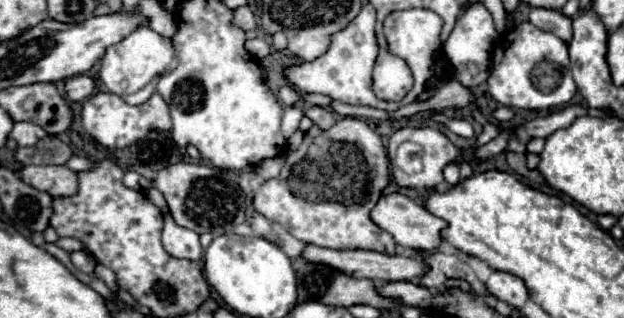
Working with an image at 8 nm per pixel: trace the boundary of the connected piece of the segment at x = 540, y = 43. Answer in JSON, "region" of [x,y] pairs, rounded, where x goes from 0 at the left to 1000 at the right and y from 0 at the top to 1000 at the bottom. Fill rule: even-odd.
{"region":[[[833,72],[821,91],[814,91],[804,116],[801,135],[792,160],[792,198],[788,198],[788,223],[782,242],[782,286],[785,299],[817,336],[833,336],[833,343],[881,343],[881,336],[894,336],[894,330],[907,330],[920,292],[923,292],[923,261],[917,248],[917,236],[910,230],[913,217],[913,186],[910,186],[910,148],[907,135],[891,116],[888,104],[869,97],[862,85],[856,85],[853,72]],[[865,192],[888,192],[894,204],[904,211],[904,248],[897,261],[897,274],[891,274],[881,292],[869,292],[862,280],[856,280],[853,255],[849,255],[849,223],[859,198]]]}

